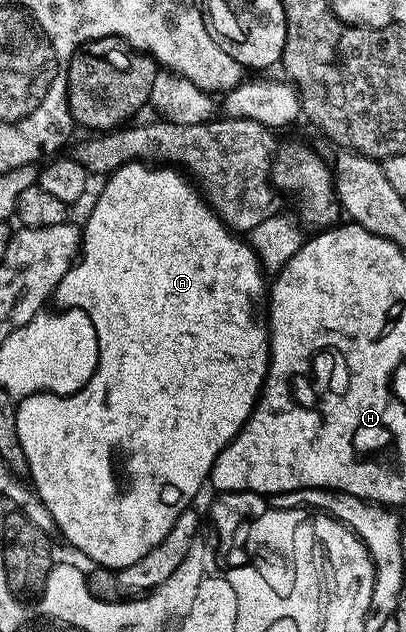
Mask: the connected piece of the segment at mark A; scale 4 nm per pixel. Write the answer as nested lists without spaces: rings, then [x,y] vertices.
[[[129,162],[122,168],[116,169],[110,175],[105,177],[106,185],[102,188],[102,193],[94,200],[94,205],[90,208],[90,213],[86,216],[86,225],[83,223],[80,228],[80,255],[75,259],[73,265],[66,271],[66,276],[60,278],[57,289],[50,296],[49,307],[58,314],[76,315],[77,317],[85,317],[90,322],[92,330],[94,330],[94,344],[96,344],[96,360],[98,365],[92,374],[92,378],[82,389],[71,396],[58,396],[55,392],[40,391],[33,392],[30,396],[21,397],[17,401],[18,409],[16,410],[16,434],[20,434],[20,446],[24,446],[24,458],[28,458],[28,466],[30,467],[29,479],[32,482],[32,488],[37,493],[42,504],[51,512],[57,531],[62,534],[63,538],[71,544],[78,552],[83,552],[90,564],[111,570],[121,570],[132,566],[132,562],[144,558],[144,554],[148,554],[148,550],[152,550],[152,546],[156,546],[168,534],[168,530],[172,530],[172,526],[176,522],[176,518],[180,518],[180,514],[184,509],[191,507],[198,496],[198,491],[209,481],[210,471],[216,462],[216,458],[229,444],[238,437],[238,432],[250,419],[254,413],[254,405],[258,402],[258,397],[262,394],[262,383],[266,381],[266,369],[268,367],[268,284],[264,279],[262,265],[259,264],[256,254],[251,250],[249,243],[241,235],[228,234],[226,224],[214,209],[211,208],[203,197],[202,192],[192,183],[189,184],[187,177],[181,171],[175,170],[170,166],[151,166],[146,162]]]

